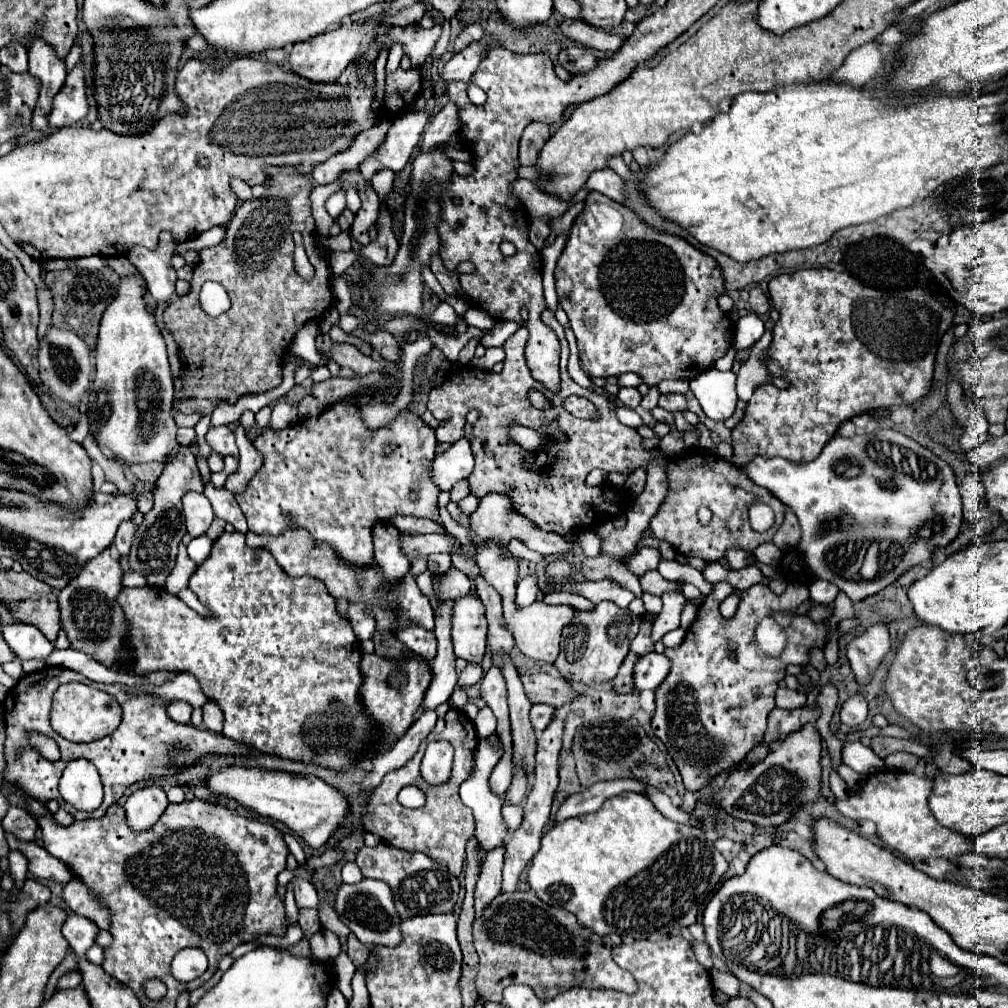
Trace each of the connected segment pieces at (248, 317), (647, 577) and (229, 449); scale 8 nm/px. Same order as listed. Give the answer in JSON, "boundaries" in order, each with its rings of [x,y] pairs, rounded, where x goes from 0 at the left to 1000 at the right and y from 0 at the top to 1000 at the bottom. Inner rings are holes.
{"boundaries":[[[[264,167],[262,171],[266,171],[266,196],[242,200],[232,210],[230,218],[224,222],[224,236],[216,244],[200,246],[196,250],[198,260],[192,266],[188,290],[179,298],[171,298],[171,302],[163,308],[163,321],[167,329],[173,333],[173,339],[177,343],[177,355],[181,361],[177,371],[181,379],[181,387],[179,391],[173,391],[173,405],[181,411],[196,409],[198,413],[208,413],[220,397],[232,401],[238,393],[258,391],[278,383],[280,359],[292,331],[306,317],[317,315],[325,306],[331,304],[325,256],[321,256],[313,246],[315,244],[312,230],[313,222],[308,206],[308,190],[312,183],[304,177],[304,173],[298,167]],[[292,230],[298,230],[302,236],[306,258],[310,260],[313,270],[310,278],[302,278],[292,268],[292,238],[290,238]],[[206,278],[218,280],[230,298],[228,308],[216,315],[206,315],[196,300],[198,286]]],[[[651,565],[641,567],[641,569],[635,573],[635,579],[637,579],[637,585],[639,585],[639,587],[651,589],[651,591],[657,591],[661,585],[669,585],[669,583],[673,583],[671,577],[663,577],[663,575],[659,575]]],[[[216,423],[216,425],[208,425],[204,431],[204,438],[208,440],[208,444],[220,452],[234,452],[236,454],[236,442],[234,442],[234,435],[232,431],[224,425],[224,423]]]]}

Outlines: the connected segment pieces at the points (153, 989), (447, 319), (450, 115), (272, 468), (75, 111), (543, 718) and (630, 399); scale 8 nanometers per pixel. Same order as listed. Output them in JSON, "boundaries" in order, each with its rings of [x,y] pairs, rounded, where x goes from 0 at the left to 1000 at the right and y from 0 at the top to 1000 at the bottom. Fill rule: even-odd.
{"boundaries":[[[[149,970],[149,972],[143,974],[143,986],[145,986],[145,990],[157,994],[157,992],[161,992],[165,988],[165,978],[163,978],[161,972]]],[[[437,300],[437,304],[433,306],[431,313],[422,315],[423,319],[430,319],[430,321],[444,321],[450,323],[456,317],[456,313],[448,308],[448,304],[444,300]]],[[[446,100],[425,123],[421,131],[421,139],[417,143],[417,151],[427,151],[427,147],[444,141],[452,129],[454,129],[454,106]]],[[[331,401],[325,403],[315,415],[304,415],[294,423],[282,427],[264,425],[254,437],[252,442],[262,452],[262,462],[248,476],[242,490],[234,490],[236,502],[240,504],[246,526],[252,530],[270,530],[276,532],[284,526],[286,516],[282,508],[288,508],[290,514],[296,514],[296,522],[310,528],[313,540],[325,538],[339,556],[349,562],[363,562],[371,556],[369,550],[369,522],[375,516],[387,516],[393,510],[427,514],[435,516],[435,490],[437,486],[427,476],[427,460],[431,454],[433,433],[427,423],[419,419],[411,409],[397,409],[391,421],[377,427],[363,427],[357,417],[355,403]],[[407,488],[415,488],[413,498],[407,496]]],[[[75,63],[67,73],[62,89],[54,97],[54,107],[50,117],[50,131],[54,127],[63,127],[83,119],[87,113],[85,105],[85,85],[81,79],[81,63]]],[[[530,698],[528,704],[526,704],[526,716],[532,724],[532,728],[540,726],[540,722],[546,718],[546,714],[550,712],[552,708],[552,702],[544,700],[544,698]]],[[[615,385],[613,397],[615,397],[615,401],[619,401],[621,405],[627,405],[627,407],[629,407],[629,405],[635,401],[637,393],[635,393],[635,389],[633,389],[631,385]]]]}

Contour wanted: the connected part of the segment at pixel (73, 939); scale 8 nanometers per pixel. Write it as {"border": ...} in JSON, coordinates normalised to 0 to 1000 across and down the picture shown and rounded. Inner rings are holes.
{"border":[[[69,905],[63,919],[62,919],[62,927],[67,933],[73,946],[83,948],[85,942],[93,937],[93,931],[97,927],[97,919],[91,913]]]}

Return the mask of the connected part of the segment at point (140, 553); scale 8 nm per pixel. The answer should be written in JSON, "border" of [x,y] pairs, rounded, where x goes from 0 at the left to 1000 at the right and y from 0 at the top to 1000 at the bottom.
{"border":[[[179,444],[179,448],[175,450],[175,454],[171,454],[161,472],[155,478],[155,486],[153,486],[153,504],[143,510],[143,518],[135,524],[135,532],[131,536],[131,544],[127,550],[127,558],[129,563],[141,571],[145,571],[149,581],[163,581],[167,569],[173,563],[175,558],[175,544],[181,538],[181,532],[185,530],[185,522],[183,522],[183,512],[181,512],[181,492],[185,488],[201,489],[202,482],[198,476],[198,468],[194,462],[194,454],[188,448],[188,444]]]}

